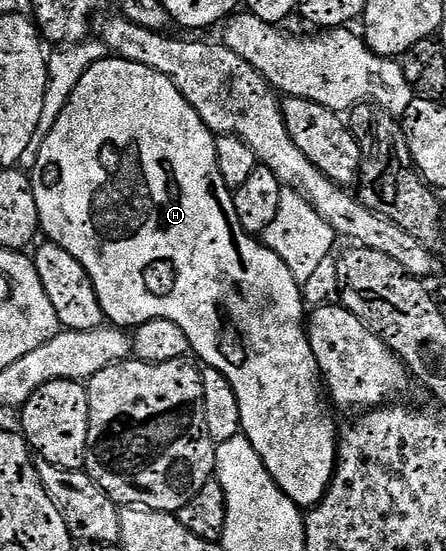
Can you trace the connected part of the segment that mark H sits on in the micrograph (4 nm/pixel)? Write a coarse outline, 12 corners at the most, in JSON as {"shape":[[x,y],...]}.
{"shape":[[110,55],[30,169],[116,327],[222,371],[294,504],[338,425],[216,137]]}

